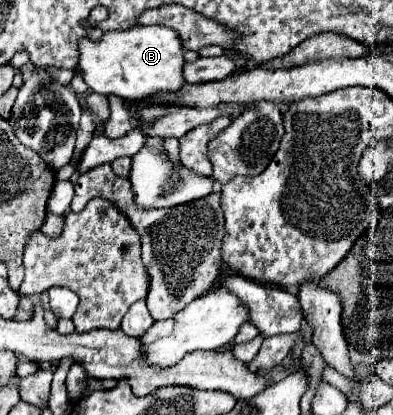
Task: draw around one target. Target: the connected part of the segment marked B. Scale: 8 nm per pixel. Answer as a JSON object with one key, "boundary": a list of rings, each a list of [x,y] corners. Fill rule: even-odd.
{"boundary":[[[137,25],[127,31],[107,31],[99,43],[83,39],[79,43],[79,65],[85,83],[101,95],[117,95],[125,101],[139,101],[153,95],[179,91],[183,81],[183,45],[177,31],[169,27]]]}

